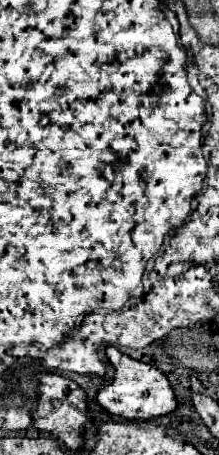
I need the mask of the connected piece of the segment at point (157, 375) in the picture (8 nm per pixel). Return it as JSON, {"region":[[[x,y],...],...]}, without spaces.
{"region":[[[108,347],[106,355],[110,363],[114,365],[114,381],[108,383],[106,387],[100,389],[98,393],[98,403],[112,415],[124,417],[124,419],[154,419],[160,415],[170,415],[176,409],[176,397],[174,391],[162,371],[158,371],[154,365],[140,363],[128,355],[122,355],[116,347]]]}

